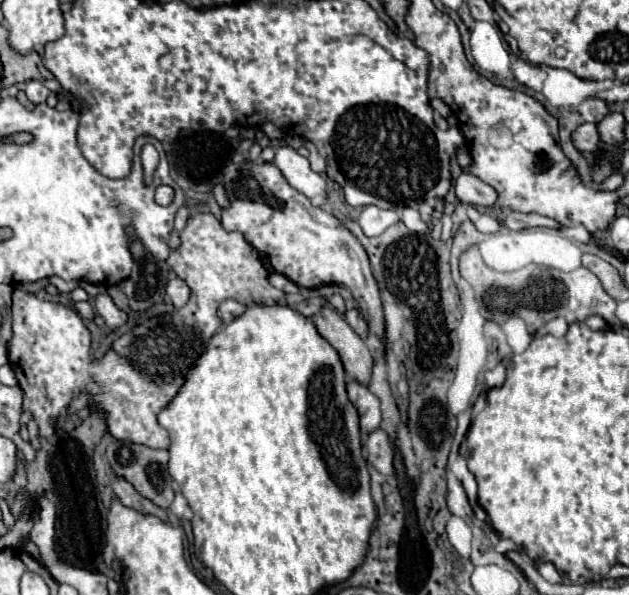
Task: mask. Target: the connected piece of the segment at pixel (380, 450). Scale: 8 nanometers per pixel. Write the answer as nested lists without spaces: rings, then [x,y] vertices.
[[[385,430],[371,432],[367,438],[367,444],[365,444],[365,450],[367,450],[367,460],[373,464],[373,468],[377,472],[381,472],[383,476],[395,476],[393,450],[391,450]]]

